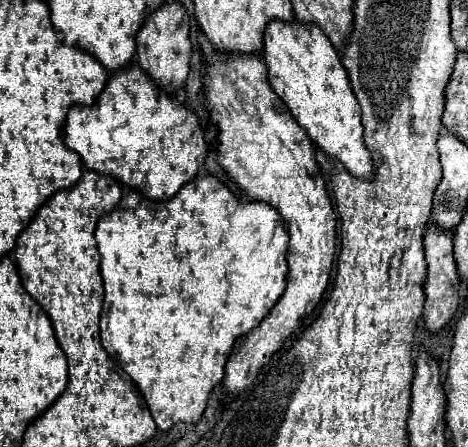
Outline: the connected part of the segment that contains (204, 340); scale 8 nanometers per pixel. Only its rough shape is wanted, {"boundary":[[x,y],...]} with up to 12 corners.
{"boundary":[[215,177],[95,231],[101,343],[197,423],[285,291],[287,233]]}

